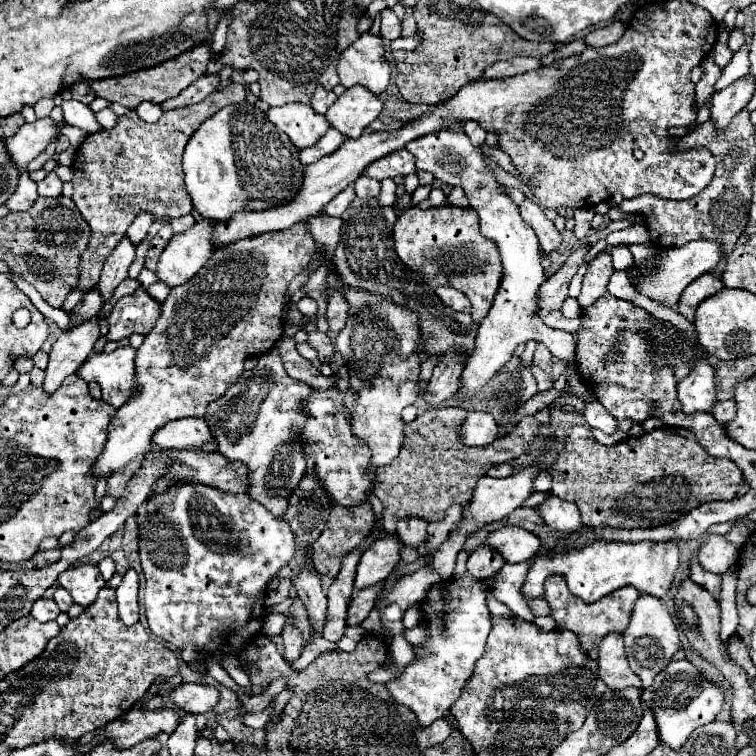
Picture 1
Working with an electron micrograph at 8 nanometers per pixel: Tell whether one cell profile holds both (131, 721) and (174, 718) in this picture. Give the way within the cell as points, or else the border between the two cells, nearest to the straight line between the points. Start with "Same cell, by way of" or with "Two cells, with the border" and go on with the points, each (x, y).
Same cell, by way of (153, 729)

